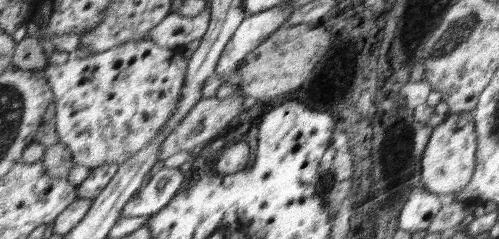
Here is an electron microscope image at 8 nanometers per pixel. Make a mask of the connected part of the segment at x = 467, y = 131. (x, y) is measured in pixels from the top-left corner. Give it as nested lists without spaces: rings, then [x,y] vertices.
[[[471,112],[446,114],[446,119],[432,128],[432,133],[424,149],[421,165],[421,181],[432,193],[451,195],[462,191],[472,177],[476,165],[477,137]]]

